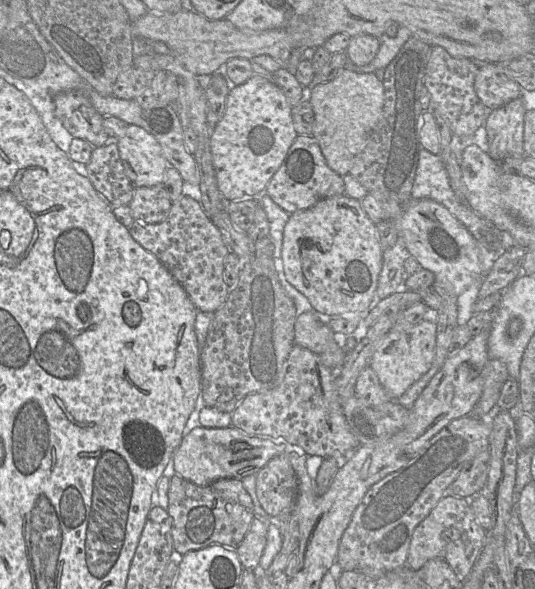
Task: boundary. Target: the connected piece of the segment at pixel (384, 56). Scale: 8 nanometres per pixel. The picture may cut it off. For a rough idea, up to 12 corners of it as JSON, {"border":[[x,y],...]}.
{"border":[[399,25],[396,37],[379,37],[379,51],[369,64],[356,66],[348,61],[346,69],[374,73],[386,68],[411,37]]}

